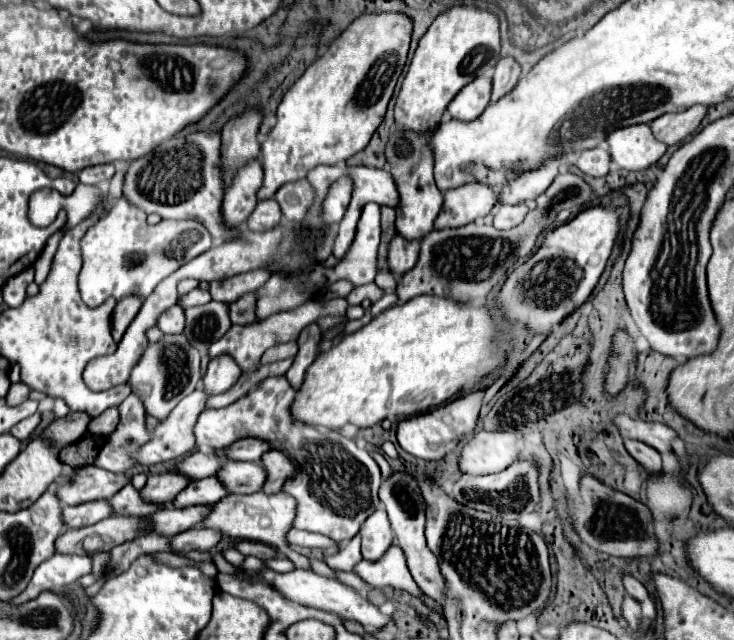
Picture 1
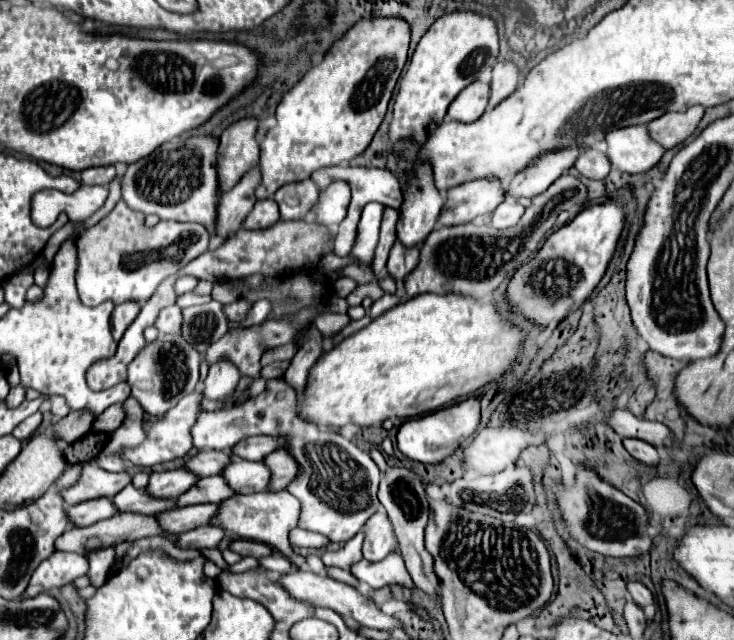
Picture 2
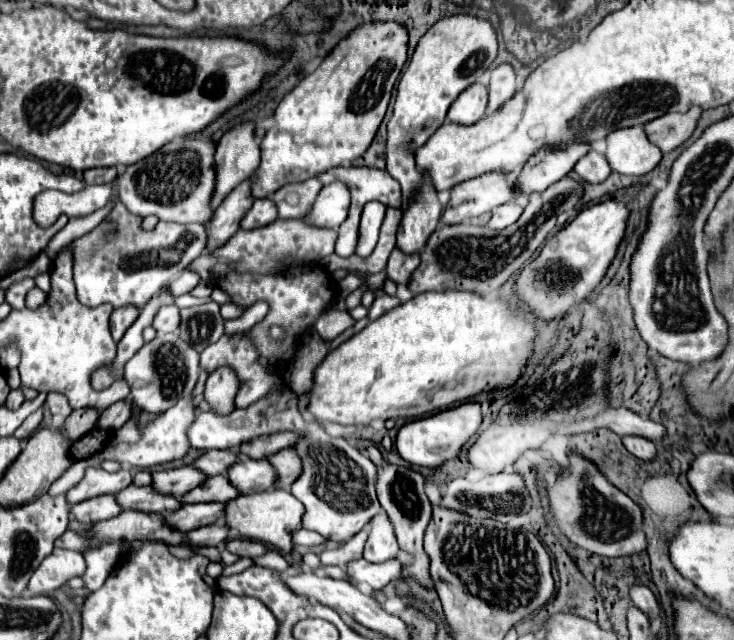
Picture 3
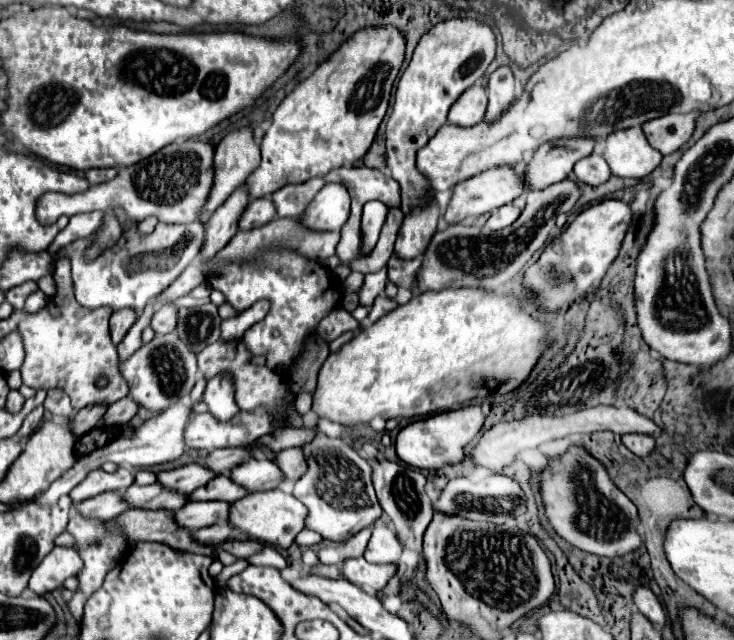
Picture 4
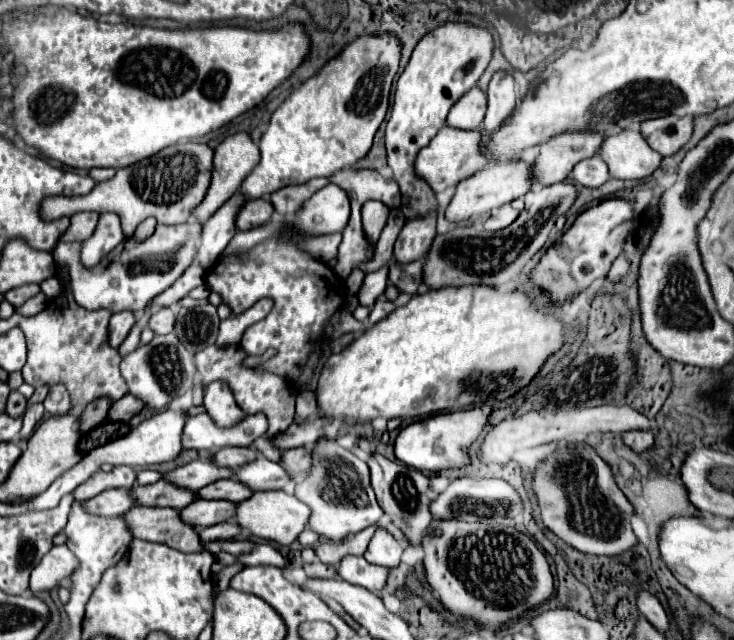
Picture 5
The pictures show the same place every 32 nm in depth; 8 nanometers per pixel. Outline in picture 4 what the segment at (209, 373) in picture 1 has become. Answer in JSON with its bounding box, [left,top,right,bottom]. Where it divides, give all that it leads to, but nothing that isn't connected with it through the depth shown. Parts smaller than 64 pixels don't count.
[204,376,238,420]

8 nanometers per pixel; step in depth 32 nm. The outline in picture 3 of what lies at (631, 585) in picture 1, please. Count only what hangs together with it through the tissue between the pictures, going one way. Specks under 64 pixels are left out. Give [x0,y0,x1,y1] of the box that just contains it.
[630,584,658,618]

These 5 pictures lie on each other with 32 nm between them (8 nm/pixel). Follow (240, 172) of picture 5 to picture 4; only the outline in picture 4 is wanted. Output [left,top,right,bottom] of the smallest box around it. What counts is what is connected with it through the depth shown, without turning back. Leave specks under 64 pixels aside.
[204,126,260,222]

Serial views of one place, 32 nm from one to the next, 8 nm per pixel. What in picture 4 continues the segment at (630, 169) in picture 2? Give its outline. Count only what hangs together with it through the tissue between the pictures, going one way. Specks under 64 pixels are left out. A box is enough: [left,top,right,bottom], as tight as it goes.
[604,126,662,178]

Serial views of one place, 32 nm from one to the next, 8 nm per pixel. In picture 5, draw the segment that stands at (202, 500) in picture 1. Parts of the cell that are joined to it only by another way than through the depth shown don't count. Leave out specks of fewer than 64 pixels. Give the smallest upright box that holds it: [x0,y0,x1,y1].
[196,480,252,502]

